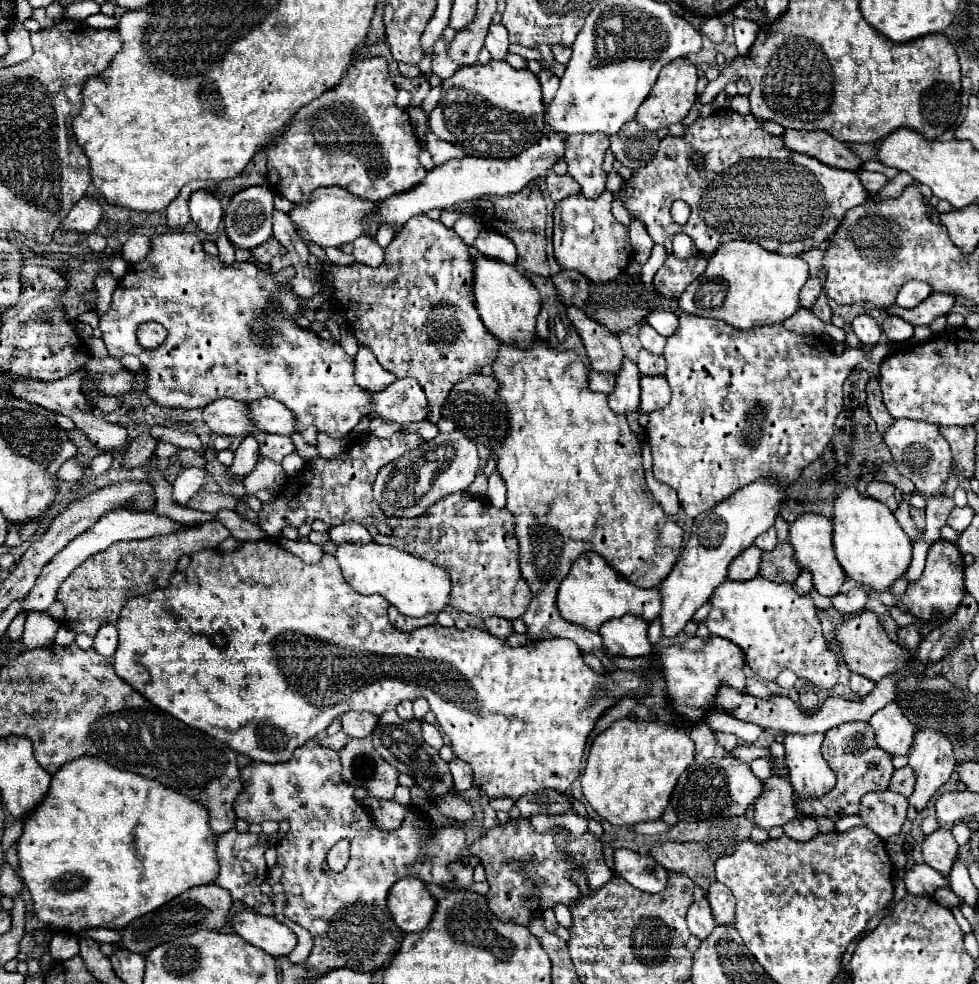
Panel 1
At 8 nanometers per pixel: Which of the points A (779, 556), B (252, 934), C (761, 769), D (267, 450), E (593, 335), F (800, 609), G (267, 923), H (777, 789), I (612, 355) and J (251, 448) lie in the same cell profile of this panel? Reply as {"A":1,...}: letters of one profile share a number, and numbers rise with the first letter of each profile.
{"A":1,"B":2,"C":3,"D":4,"E":5,"F":6,"G":2,"H":7,"I":5,"J":8}

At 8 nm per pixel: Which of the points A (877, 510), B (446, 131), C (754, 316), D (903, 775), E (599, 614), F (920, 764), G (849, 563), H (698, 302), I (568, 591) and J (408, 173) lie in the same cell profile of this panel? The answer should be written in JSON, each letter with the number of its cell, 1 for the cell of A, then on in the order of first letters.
{"A":1,"B":2,"C":3,"D":4,"E":5,"F":6,"G":1,"H":3,"I":5,"J":7}

